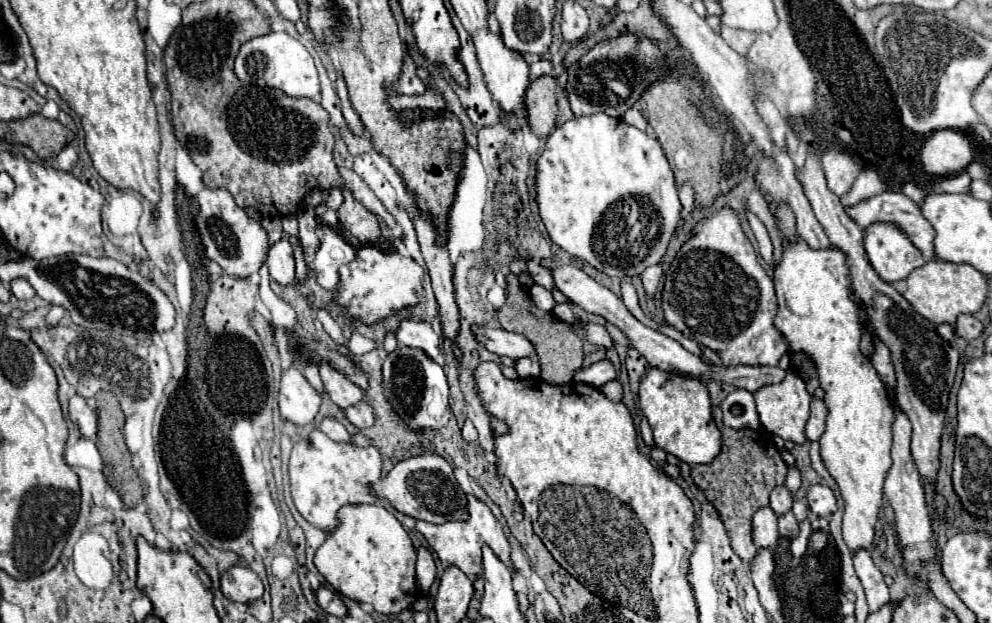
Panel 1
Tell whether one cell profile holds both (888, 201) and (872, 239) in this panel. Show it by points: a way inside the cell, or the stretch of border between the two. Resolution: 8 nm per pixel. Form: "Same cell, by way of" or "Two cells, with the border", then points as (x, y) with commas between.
Two cells, with the border (863, 230), (867, 229), (873, 222), (897, 224), (903, 232), (906, 232), (909, 240), (921, 251), (921, 254), (925, 256), (926, 261)

